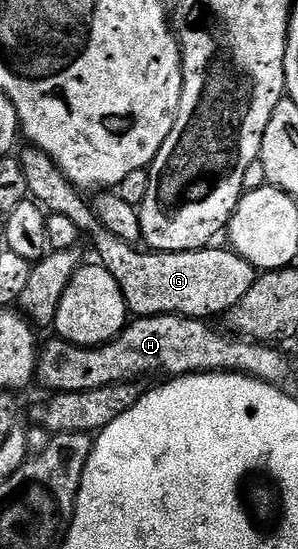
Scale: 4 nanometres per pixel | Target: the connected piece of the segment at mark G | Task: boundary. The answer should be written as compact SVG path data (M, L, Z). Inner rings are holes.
M27 147L19 155L27 179L29 195L50 214L67 217L91 237L100 266L117 281L125 297L128 312L136 318L155 315L183 315L204 321L222 316L232 309L258 278L257 269L234 250L218 247L193 251L152 252L139 250L121 241L100 222L94 208L83 199L84 194L64 177L56 163L39 148Z

